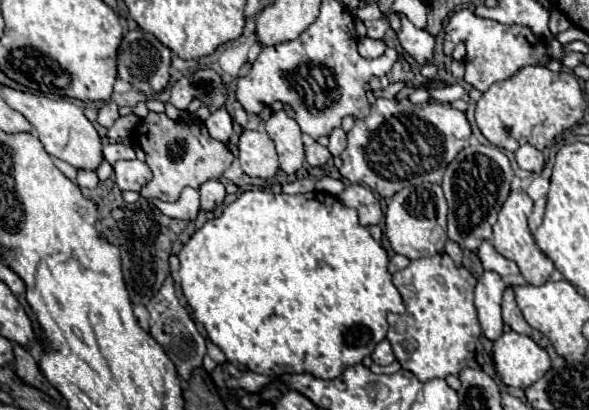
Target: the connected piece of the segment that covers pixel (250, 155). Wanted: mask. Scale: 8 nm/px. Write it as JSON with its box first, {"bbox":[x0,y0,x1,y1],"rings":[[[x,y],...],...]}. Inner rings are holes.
{"bbox":[239,130,279,178],"rings":[[[243,130],[239,136],[239,162],[251,178],[273,178],[279,170],[275,144],[265,130]]]}

